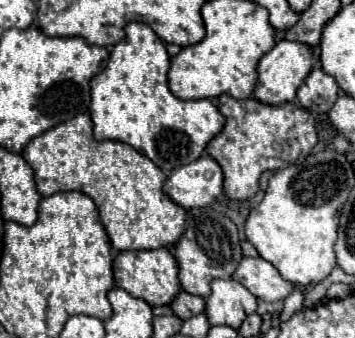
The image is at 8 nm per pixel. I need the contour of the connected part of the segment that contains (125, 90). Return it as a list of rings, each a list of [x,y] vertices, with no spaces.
[[[131,21],[125,27],[125,39],[119,41],[111,49],[109,65],[101,73],[97,73],[97,77],[93,77],[93,81],[91,81],[91,107],[89,107],[97,141],[113,139],[113,141],[129,143],[139,153],[149,157],[165,175],[169,175],[173,169],[177,169],[181,165],[187,165],[187,163],[199,159],[201,153],[205,151],[207,143],[225,125],[225,117],[213,105],[213,101],[209,101],[209,99],[185,101],[171,93],[169,83],[167,83],[169,67],[171,67],[171,63],[169,63],[165,43],[157,37],[157,33],[145,23]]]

